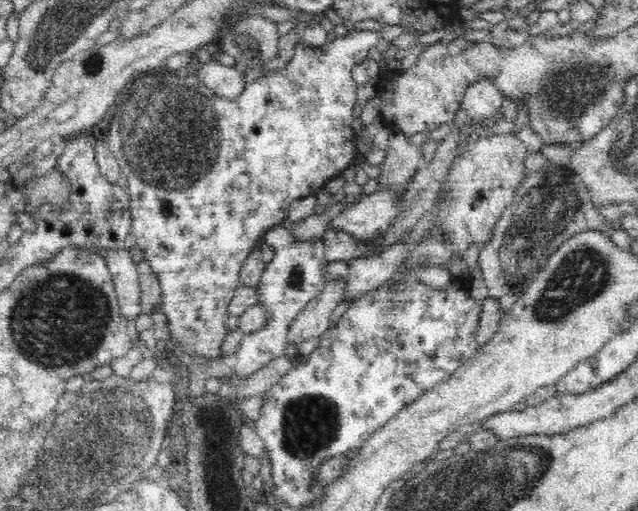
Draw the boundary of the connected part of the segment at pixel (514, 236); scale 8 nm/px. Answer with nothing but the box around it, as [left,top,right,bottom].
[477,159,613,316]

